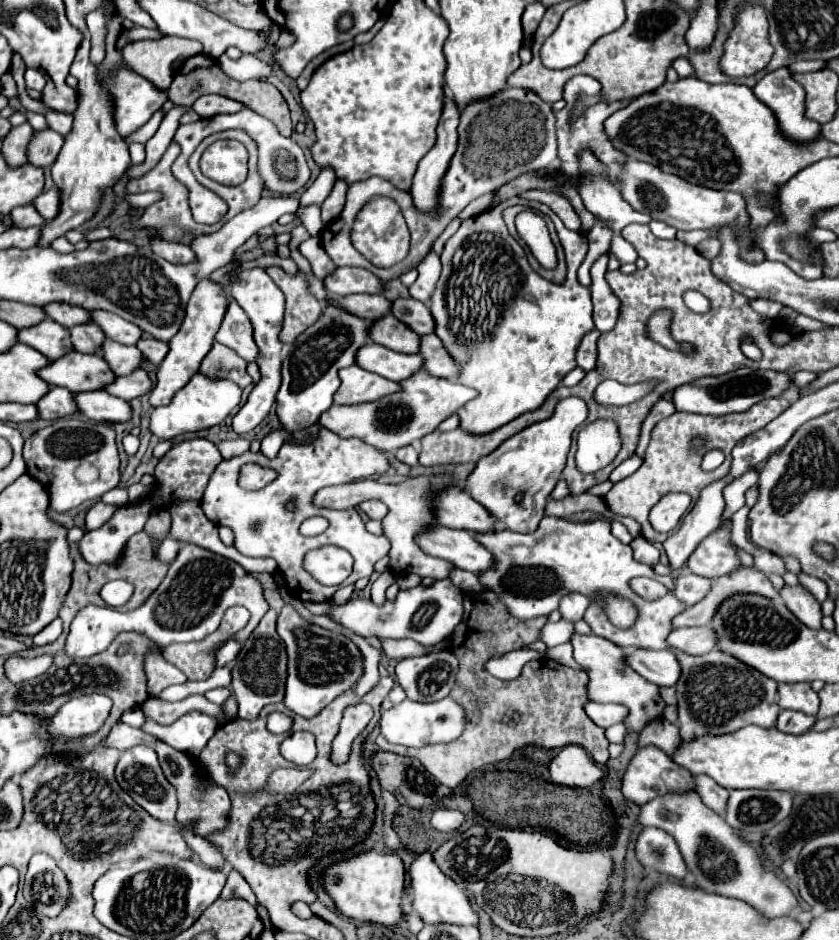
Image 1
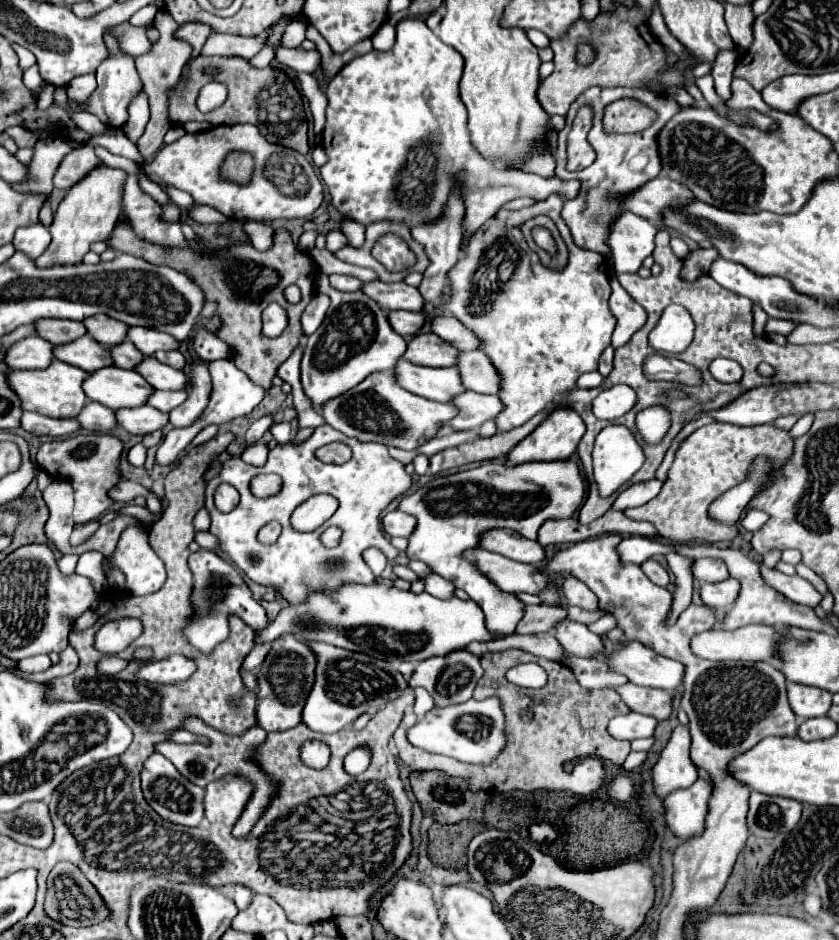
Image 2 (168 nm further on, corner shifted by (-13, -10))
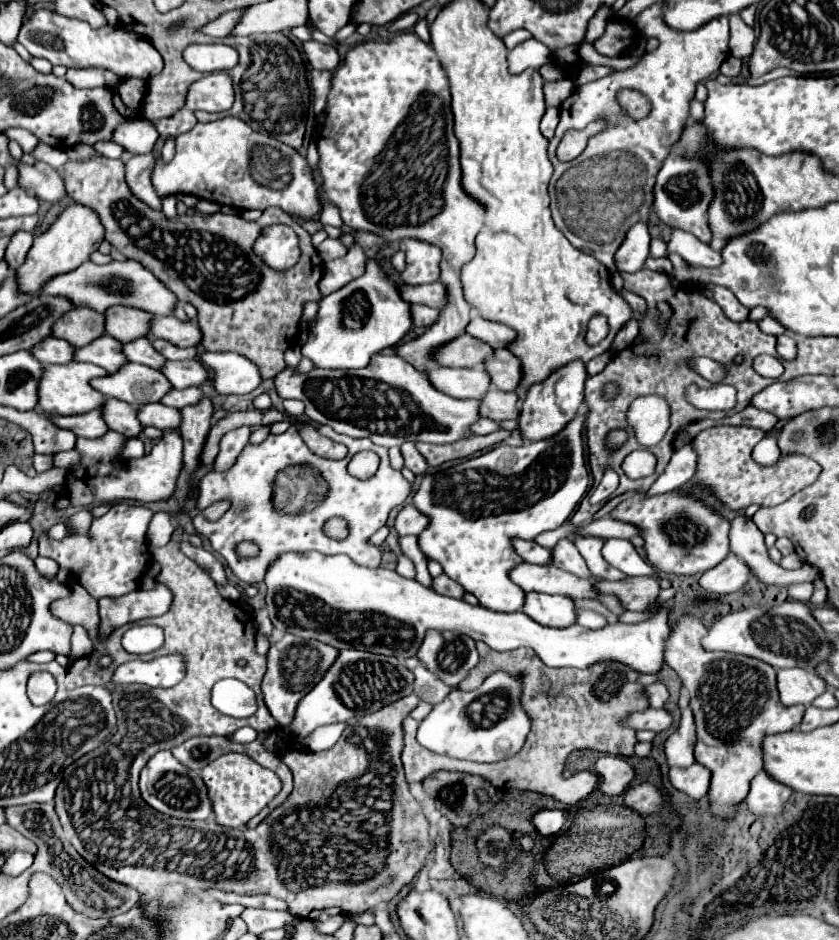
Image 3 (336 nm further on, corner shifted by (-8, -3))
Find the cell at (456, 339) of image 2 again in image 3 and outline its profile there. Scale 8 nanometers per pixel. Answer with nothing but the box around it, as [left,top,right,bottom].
[466,317,516,347]

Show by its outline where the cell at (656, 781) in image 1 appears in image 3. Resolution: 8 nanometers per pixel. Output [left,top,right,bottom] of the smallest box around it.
[664,709,696,767]

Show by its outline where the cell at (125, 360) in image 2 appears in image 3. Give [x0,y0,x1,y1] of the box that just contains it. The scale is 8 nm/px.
[124,337,164,369]

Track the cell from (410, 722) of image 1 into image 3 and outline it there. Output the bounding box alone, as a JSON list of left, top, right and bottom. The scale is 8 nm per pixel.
[418,671,530,763]

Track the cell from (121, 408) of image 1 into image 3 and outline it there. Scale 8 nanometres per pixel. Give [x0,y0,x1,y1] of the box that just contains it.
[138,403,180,429]

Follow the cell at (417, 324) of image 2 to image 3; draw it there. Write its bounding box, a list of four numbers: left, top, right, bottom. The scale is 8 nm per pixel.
[410,305,438,327]

